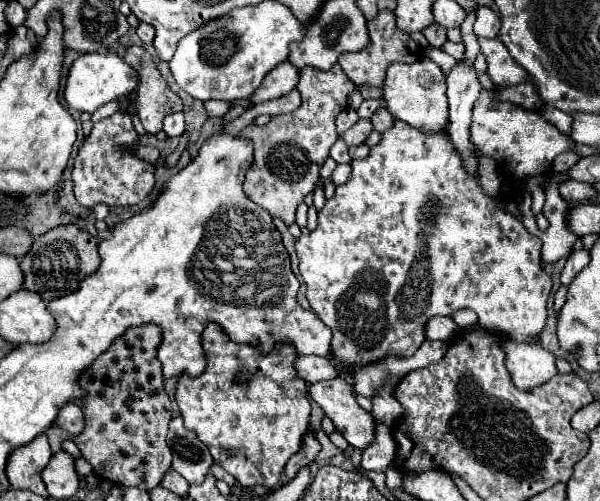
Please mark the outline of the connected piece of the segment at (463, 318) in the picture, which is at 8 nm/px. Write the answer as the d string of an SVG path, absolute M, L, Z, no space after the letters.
M463 309L463 311L455 311L453 321L455 321L461 329L465 329L465 327L471 327L471 325L477 323L477 315L475 315L475 311L471 311L471 309Z

